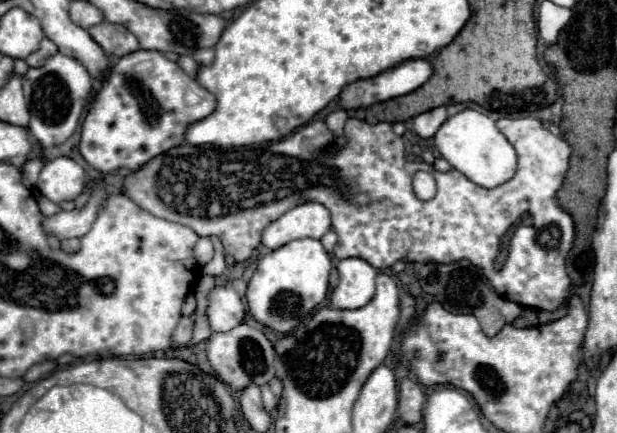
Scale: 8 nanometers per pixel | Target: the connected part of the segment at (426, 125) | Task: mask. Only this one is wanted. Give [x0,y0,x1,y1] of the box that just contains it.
[413,107,447,139]

